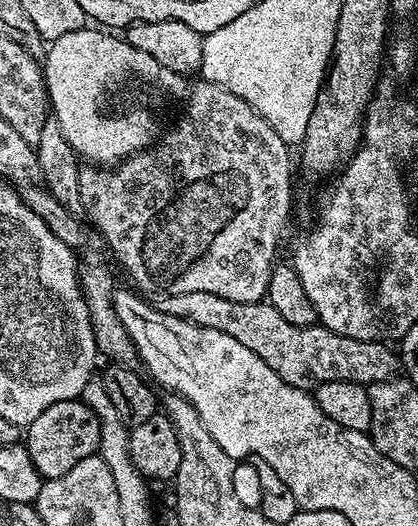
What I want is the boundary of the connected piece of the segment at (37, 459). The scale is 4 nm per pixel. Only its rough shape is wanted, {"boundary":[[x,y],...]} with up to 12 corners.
{"boundary":[[81,398],[47,406],[23,443],[54,480],[98,455],[100,420]]}

